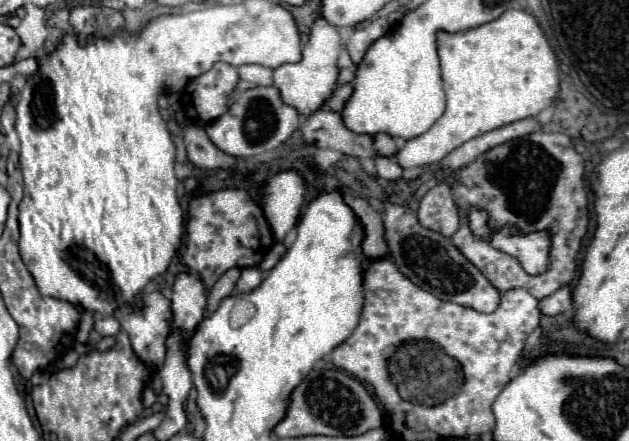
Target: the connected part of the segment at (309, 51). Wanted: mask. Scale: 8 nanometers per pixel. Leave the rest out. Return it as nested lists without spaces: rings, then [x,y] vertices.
[[[318,16],[316,24],[310,32],[310,40],[302,50],[302,60],[296,64],[282,64],[274,70],[274,86],[278,86],[282,100],[288,106],[294,106],[304,116],[310,116],[312,112],[316,112],[336,86],[336,78],[338,78],[336,58],[338,58],[338,54],[340,54],[338,28],[330,26],[324,18]]]

